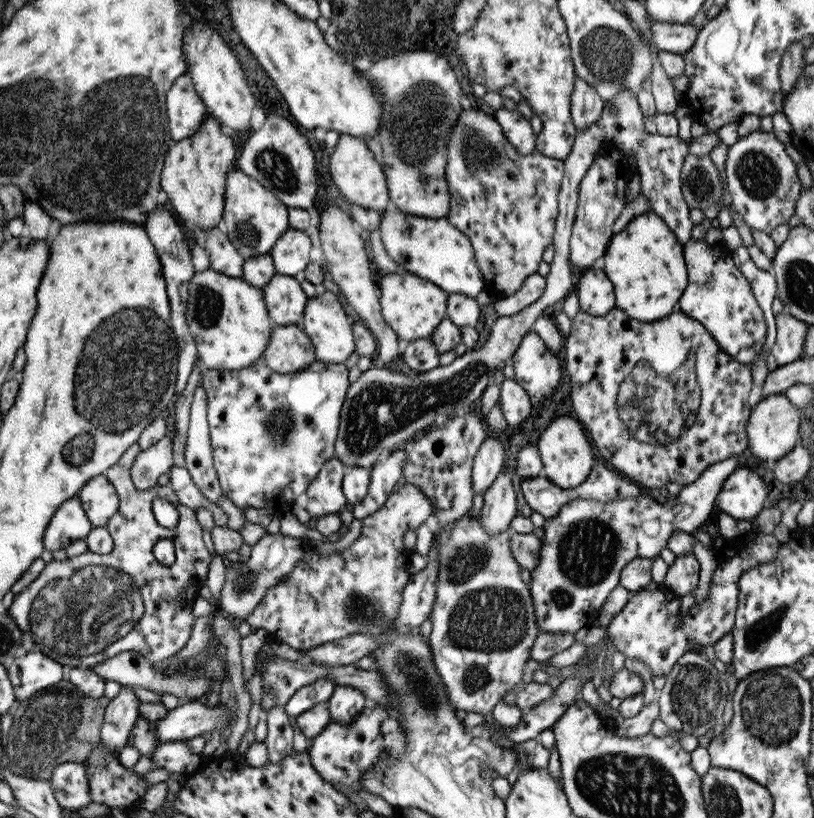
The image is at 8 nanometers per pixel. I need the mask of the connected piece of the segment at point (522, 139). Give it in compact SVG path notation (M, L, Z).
M498 109L493 114L497 125L501 127L503 137L513 146L519 155L529 155L534 152L536 135L530 127L530 122L516 110Z

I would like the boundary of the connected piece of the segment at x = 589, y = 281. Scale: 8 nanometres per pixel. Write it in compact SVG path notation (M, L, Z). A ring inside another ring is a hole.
M591 267L582 271L573 291L580 310L591 316L603 316L615 307L611 281L601 269Z

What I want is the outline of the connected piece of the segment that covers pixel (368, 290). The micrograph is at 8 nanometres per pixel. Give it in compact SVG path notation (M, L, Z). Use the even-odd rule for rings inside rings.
M329 206L323 212L320 211L317 236L323 258L325 258L325 269L331 275L335 284L339 287L340 298L345 298L353 312L365 322L365 326L371 331L377 342L377 354L372 356L374 366L383 368L389 366L389 362L397 360L402 343L398 336L387 326L380 313L380 292L377 290L377 276L370 273L371 262L365 254L365 246L359 235L359 229L352 218L342 212L337 206Z

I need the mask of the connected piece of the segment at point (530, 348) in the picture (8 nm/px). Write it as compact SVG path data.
M532 329L524 334L508 363L513 369L514 381L525 390L532 406L543 404L559 388L562 372L559 358L545 346L541 338Z

